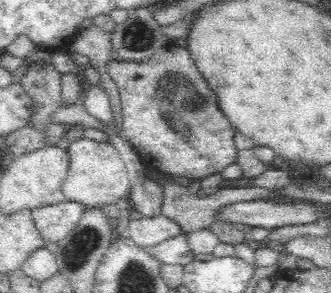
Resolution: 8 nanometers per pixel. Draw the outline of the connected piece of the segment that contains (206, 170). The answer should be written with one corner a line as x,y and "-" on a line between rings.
167,45
148,59
139,62
124,61
113,56
107,63
108,75
118,86
122,103
122,137
140,154
146,167
155,171
202,178
219,173
237,160
237,147
233,142
236,129
228,123
216,103
216,95
198,73
198,68
184,47

